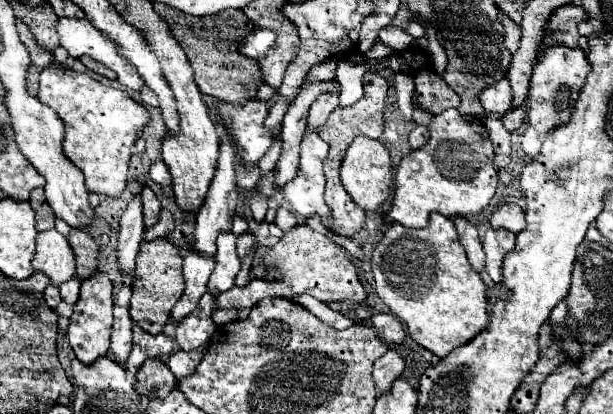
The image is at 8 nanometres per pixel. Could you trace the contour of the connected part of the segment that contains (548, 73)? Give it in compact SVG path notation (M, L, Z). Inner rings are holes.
M555 44L547 46L545 52L537 58L527 96L527 124L521 140L523 150L527 152L529 158L537 156L537 150L541 150L541 142L557 124L569 120L573 104L577 102L577 96L581 92L581 84L585 82L585 76L589 72L591 64L581 48L567 48L565 44Z

